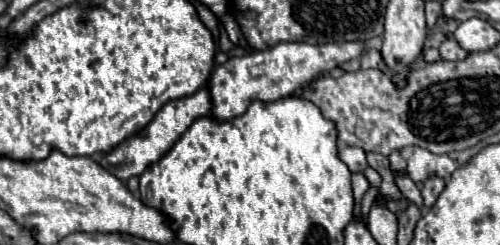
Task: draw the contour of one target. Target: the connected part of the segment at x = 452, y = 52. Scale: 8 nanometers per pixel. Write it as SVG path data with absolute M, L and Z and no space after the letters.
M448 38L448 40L440 46L440 56L442 56L444 60L458 62L458 60L466 58L466 56L468 56L468 52L466 52L466 50L462 50L454 38Z

